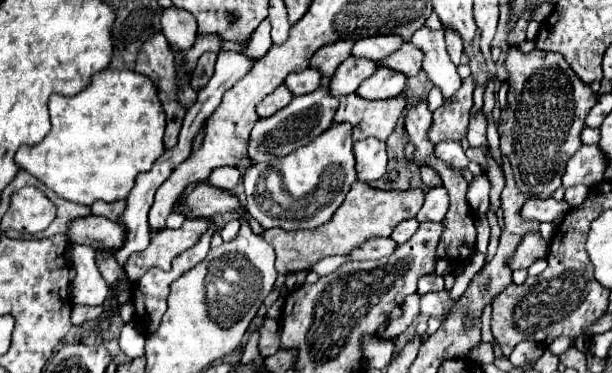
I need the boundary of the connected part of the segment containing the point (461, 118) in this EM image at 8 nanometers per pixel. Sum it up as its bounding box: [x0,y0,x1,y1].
[427,76,473,144]

